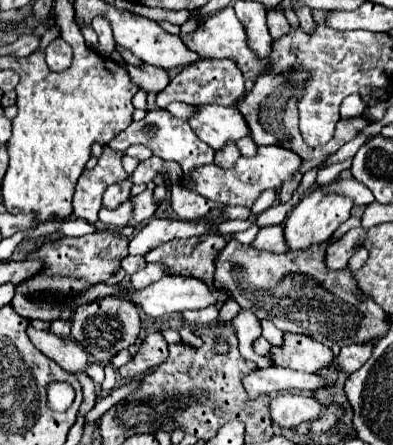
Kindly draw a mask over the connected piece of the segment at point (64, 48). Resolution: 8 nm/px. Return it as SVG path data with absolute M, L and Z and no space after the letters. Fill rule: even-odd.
M56 38L48 44L46 48L46 64L50 70L54 72L62 72L70 66L72 62L72 48L62 40L62 38Z

